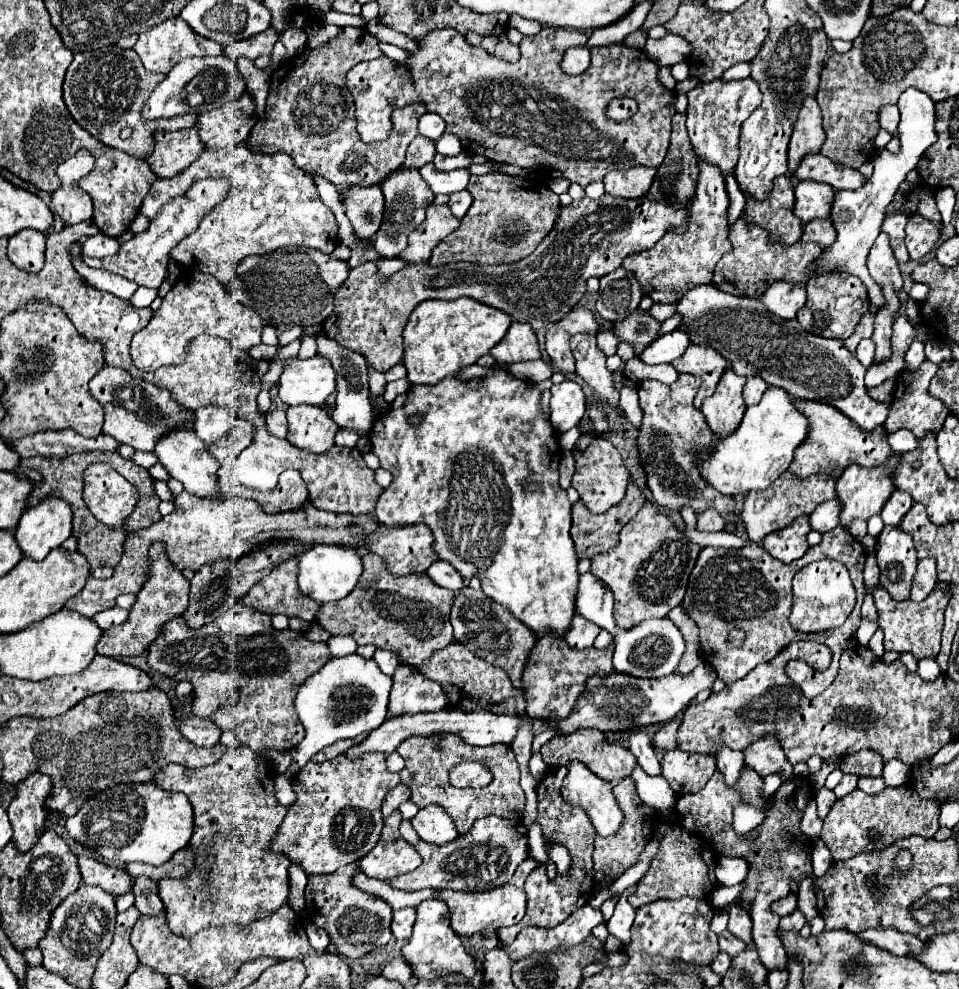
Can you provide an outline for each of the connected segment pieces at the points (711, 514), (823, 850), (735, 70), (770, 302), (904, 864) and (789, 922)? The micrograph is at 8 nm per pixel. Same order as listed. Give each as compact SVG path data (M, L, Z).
M715 509L701 513L699 519L697 519L699 531L723 531L723 527L725 527L725 521L721 519L721 515Z
M815 839L815 843L813 843L813 873L815 873L815 877L823 875L829 869L831 861L833 859L831 859L829 847L821 839Z
M743 62L727 69L722 75L724 81L740 80L750 75L751 67L749 63Z
M773 283L757 299L773 315L779 315L781 319L795 319L797 311L805 305L805 287L799 283Z
M901 849L901 851L895 855L895 867L897 867L897 871L899 871L901 875L907 875L907 871L911 871L911 859L913 859L913 855L911 855L911 851L907 851L907 849Z
M797 909L797 911L793 911L791 915L781 917L779 929L781 929L781 931L801 931L803 925L805 925L805 917L803 917L803 913Z

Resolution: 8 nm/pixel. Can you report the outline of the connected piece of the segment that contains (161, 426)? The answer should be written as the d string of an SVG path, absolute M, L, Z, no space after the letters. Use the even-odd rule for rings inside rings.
M105 365L89 383L93 397L105 409L105 423L103 433L115 437L119 443L131 445L137 451L153 451L155 441L171 431L173 427L193 421L193 413L179 407L175 401L171 403L171 395L167 389L155 387L145 379L131 377L127 371L119 367Z

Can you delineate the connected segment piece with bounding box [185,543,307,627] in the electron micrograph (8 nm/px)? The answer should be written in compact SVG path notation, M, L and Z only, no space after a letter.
M275 543L275 547L259 547L259 551L253 551L251 555L243 555L243 559L237 559L237 561L221 559L215 563L205 563L191 579L189 607L185 611L185 619L187 619L189 627L201 627L201 625L207 625L207 623L219 619L221 615L225 615L229 611L233 601L243 599L243 595L247 595L247 591L259 579L269 575L269 571L273 567L277 567L279 563L283 563L291 557L301 555L303 551L307 551L305 543Z

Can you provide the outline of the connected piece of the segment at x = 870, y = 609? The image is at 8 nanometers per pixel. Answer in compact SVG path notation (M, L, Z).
M867 593L865 595L865 603L861 607L861 617L863 619L869 619L869 621L877 621L877 611L875 611L875 603L873 603L873 597Z

